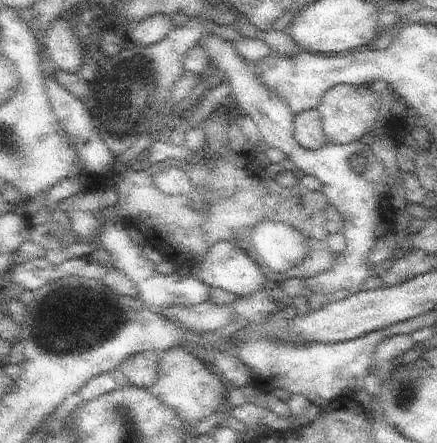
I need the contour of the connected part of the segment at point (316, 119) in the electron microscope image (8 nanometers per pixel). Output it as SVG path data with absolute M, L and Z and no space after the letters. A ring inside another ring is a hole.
M308 109L295 116L294 136L305 149L311 151L318 150L328 140L318 109Z

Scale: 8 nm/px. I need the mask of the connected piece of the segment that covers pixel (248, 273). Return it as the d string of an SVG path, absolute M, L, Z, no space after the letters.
M232 241L217 242L195 272L211 287L220 287L239 297L261 291L267 281L260 265Z

